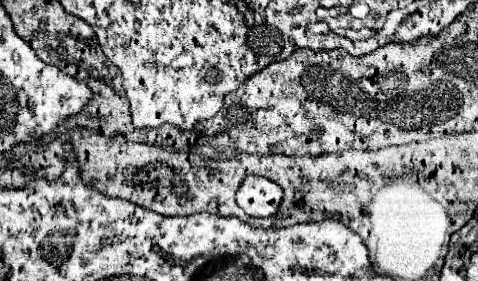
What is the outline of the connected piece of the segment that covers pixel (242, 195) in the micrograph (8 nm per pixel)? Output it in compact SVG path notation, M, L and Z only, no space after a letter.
M247 177L237 189L237 205L251 217L275 215L281 197L281 187L265 177Z

